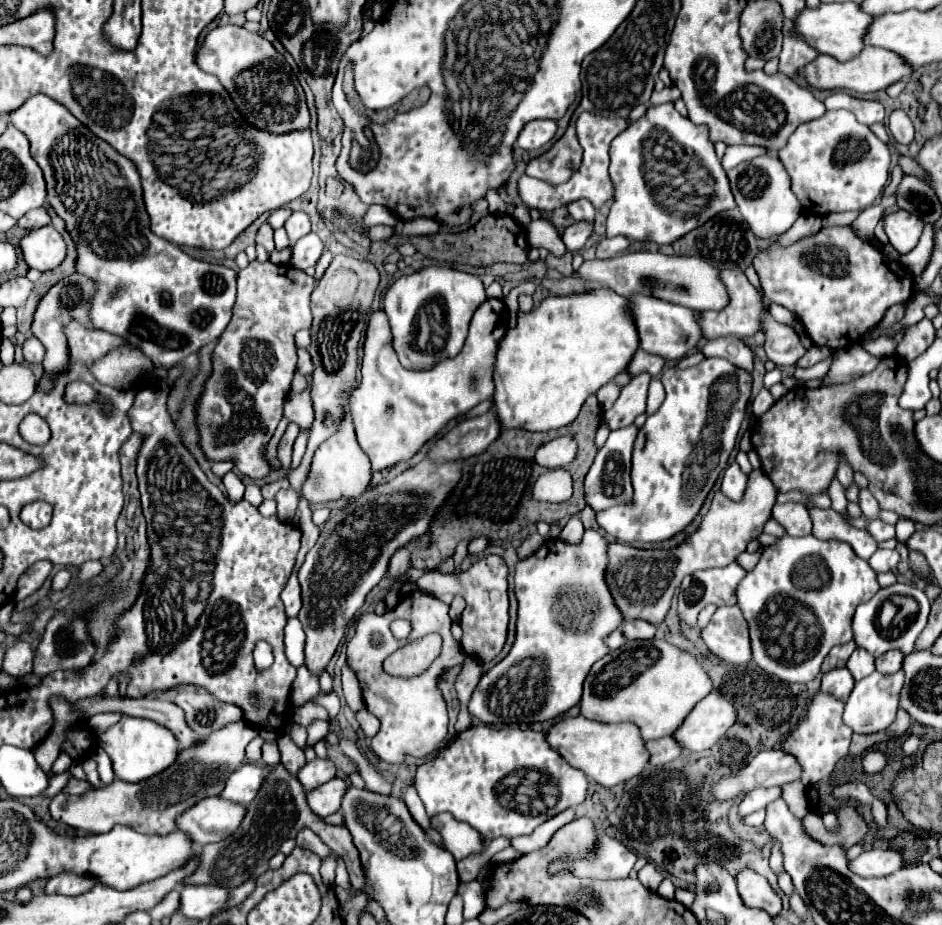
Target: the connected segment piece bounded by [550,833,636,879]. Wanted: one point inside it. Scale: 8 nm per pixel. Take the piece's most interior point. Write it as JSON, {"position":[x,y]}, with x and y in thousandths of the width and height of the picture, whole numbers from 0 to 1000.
{"position":[651,930]}

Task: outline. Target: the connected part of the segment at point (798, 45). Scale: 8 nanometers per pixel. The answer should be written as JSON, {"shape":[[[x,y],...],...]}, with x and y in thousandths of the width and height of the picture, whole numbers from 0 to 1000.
{"shape":[[[834,36],[832,38],[832,51],[828,57],[828,79],[843,83],[847,79],[847,75],[854,72],[856,68],[860,68],[866,59],[868,59],[868,55],[858,51],[858,46],[854,46],[851,42],[841,42]]]}

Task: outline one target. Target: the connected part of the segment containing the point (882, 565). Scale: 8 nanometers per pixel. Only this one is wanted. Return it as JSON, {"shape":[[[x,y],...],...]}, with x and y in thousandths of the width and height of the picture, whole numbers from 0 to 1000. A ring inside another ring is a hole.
{"shape":[[[932,594],[932,596],[924,602],[924,611],[926,611],[926,615],[928,615],[930,619],[936,619],[936,617],[949,615],[951,609],[953,609],[953,604],[955,604],[955,600],[953,600],[951,594],[949,594],[949,596],[936,596],[936,594]]]}

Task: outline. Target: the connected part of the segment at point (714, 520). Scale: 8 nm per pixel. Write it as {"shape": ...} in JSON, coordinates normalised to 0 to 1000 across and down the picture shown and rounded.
{"shape":[[[800,507],[794,516],[794,526],[786,542],[773,539],[766,531],[758,533],[754,550],[743,563],[743,570],[737,576],[732,576],[724,589],[707,596],[675,594],[662,587],[648,587],[648,609],[643,617],[643,628],[662,669],[684,669],[694,676],[701,676],[711,658],[715,639],[722,635],[728,622],[735,622],[737,617],[749,613],[775,611],[788,596],[792,596],[794,585],[803,583],[809,576],[811,565],[817,561],[824,533],[826,531],[822,522],[815,518],[815,514],[811,518],[811,509]]]}

